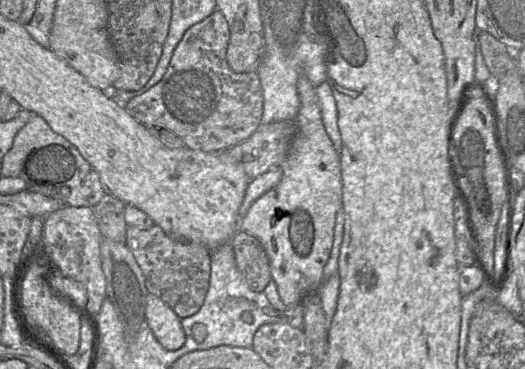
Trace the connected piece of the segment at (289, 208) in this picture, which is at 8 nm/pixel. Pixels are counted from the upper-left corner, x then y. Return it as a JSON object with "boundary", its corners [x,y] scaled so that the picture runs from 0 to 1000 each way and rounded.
{"boundary":[[[581,201],[566,217],[571,290],[562,317],[568,355],[535,444],[537,482],[516,515],[493,534],[470,580],[455,596],[455,623],[488,642],[503,672],[533,810],[545,832],[571,821],[590,791],[604,791],[613,770],[615,726],[627,699],[640,575],[651,566],[648,420],[636,404],[613,331],[602,236]]]}

